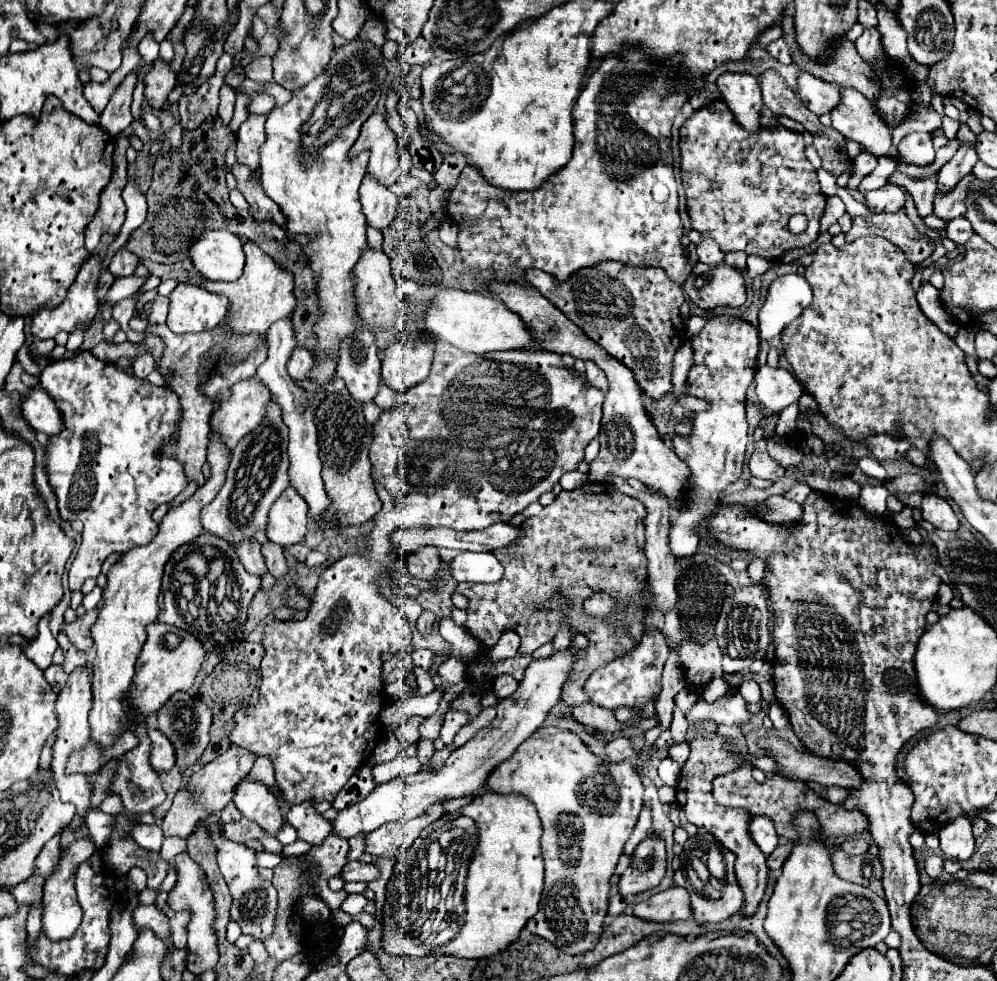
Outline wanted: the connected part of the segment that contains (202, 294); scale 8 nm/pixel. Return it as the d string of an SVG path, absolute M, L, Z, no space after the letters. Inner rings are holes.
M177 285L169 299L167 327L177 335L215 329L229 311L229 301L223 301L215 293L207 293L203 287Z

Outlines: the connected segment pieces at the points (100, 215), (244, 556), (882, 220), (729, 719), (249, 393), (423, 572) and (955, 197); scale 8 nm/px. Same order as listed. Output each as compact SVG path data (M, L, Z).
M117 137L117 147L115 147L115 155L113 155L113 163L115 163L113 175L111 175L109 185L101 193L99 209L97 209L93 221L87 225L87 233L85 233L87 235L85 247L89 251L93 251L97 247L103 233L117 235L125 221L125 203L121 199L121 191L127 183L127 159L125 159L127 147L129 147L127 137Z
M243 539L243 543L235 545L235 551L239 555L239 561L243 563L243 567L249 573L263 575L267 571L265 559L261 555L261 543L259 541L255 541L255 539Z
M905 209L899 213L889 215L873 215L873 217L855 217L853 227L845 233L845 241L851 243L865 235L879 235L897 245L911 263L925 261L933 251L935 245L927 237L919 235L915 225L909 221Z
M735 691L731 695L725 695L717 699L715 703L697 701L691 713L687 715L687 721L713 721L715 725L737 725L743 727L751 721L751 713L747 711L745 699Z
M259 379L235 383L229 399L221 401L211 413L211 433L217 433L227 449L233 451L239 439L259 427L269 399L271 393Z
M423 547L405 559L405 569L417 579L433 579L439 569L439 557L435 547Z
M967 175L953 191L947 195L937 195L935 197L935 209L933 213L945 221L951 221L955 217L963 217L967 207L965 207L965 195L967 195L967 185L969 181L975 179L975 175Z

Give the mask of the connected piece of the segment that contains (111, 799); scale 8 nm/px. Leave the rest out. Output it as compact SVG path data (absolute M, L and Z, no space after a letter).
M108 796L99 806L99 809L110 815L123 813L123 805L117 796Z

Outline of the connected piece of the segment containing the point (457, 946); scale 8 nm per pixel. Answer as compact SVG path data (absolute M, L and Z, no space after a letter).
M485 791L463 807L463 815L475 821L479 839L465 883L465 923L457 937L441 947L441 951L461 959L481 959L505 951L537 913L543 891L543 857L539 845L543 829L535 807L521 795Z

